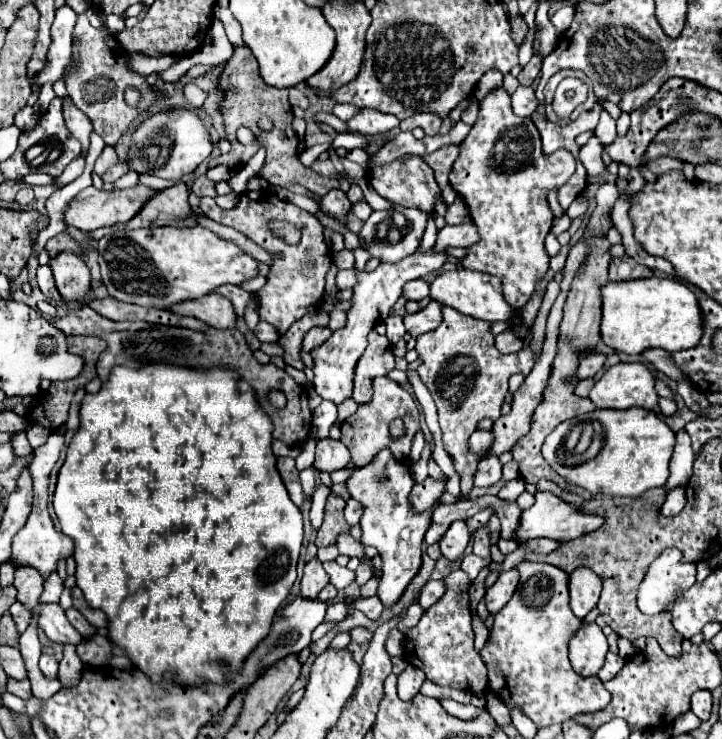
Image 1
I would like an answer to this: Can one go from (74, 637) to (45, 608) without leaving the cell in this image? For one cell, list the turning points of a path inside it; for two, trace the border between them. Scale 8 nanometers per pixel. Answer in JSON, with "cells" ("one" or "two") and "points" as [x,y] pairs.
{"cells":"one","points":[[59,625]]}

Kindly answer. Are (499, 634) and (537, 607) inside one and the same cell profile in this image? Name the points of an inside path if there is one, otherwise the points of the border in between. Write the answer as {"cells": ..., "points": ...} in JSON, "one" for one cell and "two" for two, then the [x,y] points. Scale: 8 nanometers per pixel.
{"cells":"one","points":[[519,625]]}

